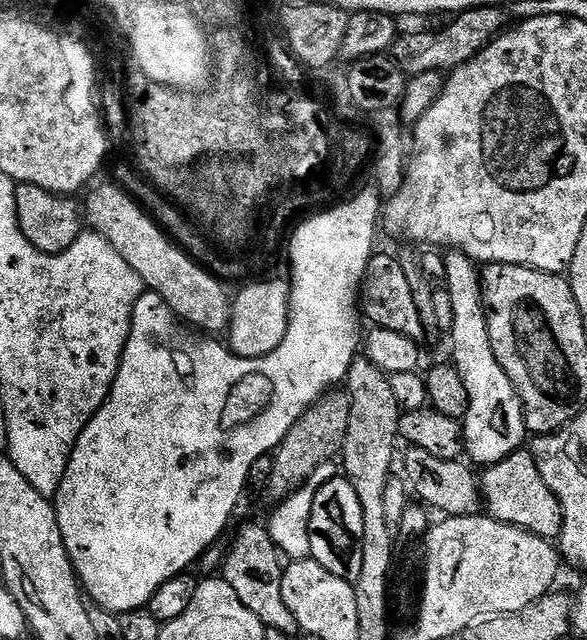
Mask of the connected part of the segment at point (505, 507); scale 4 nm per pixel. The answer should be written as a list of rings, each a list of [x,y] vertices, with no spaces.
[[[533,451],[513,452],[508,458],[489,465],[483,472],[486,473],[480,476],[482,499],[485,511],[493,520],[523,528],[551,542],[557,541],[562,534],[562,507],[556,494],[548,490],[548,482],[540,478]]]

